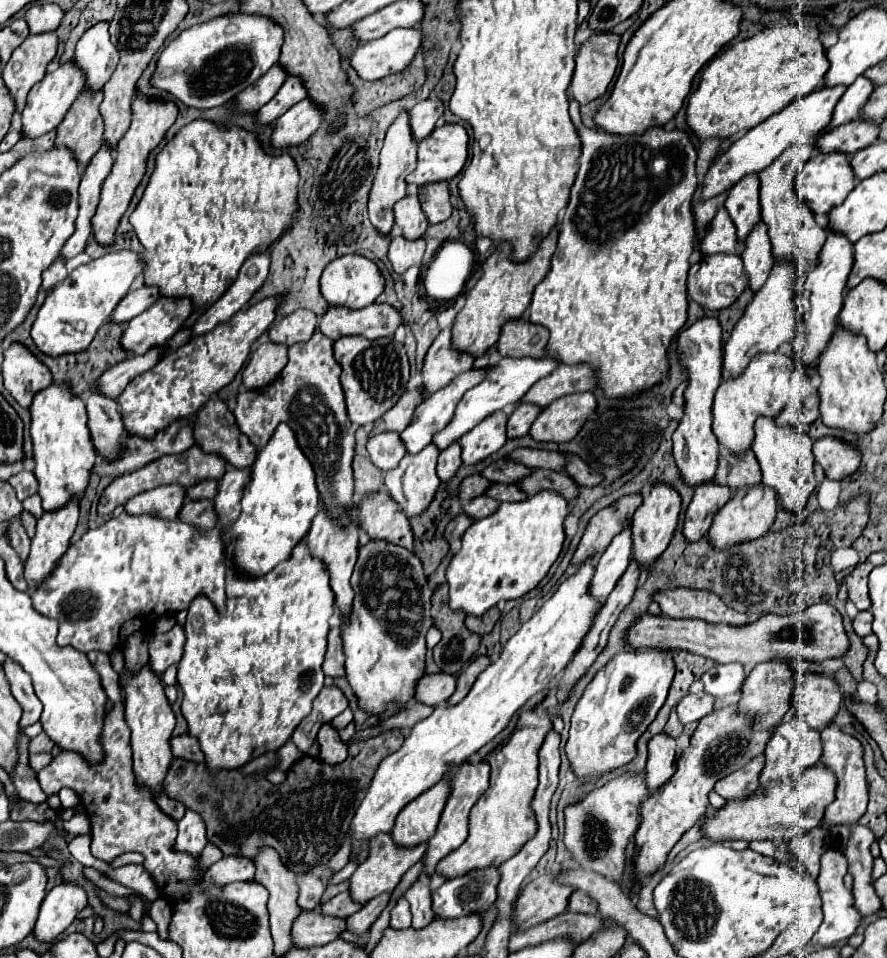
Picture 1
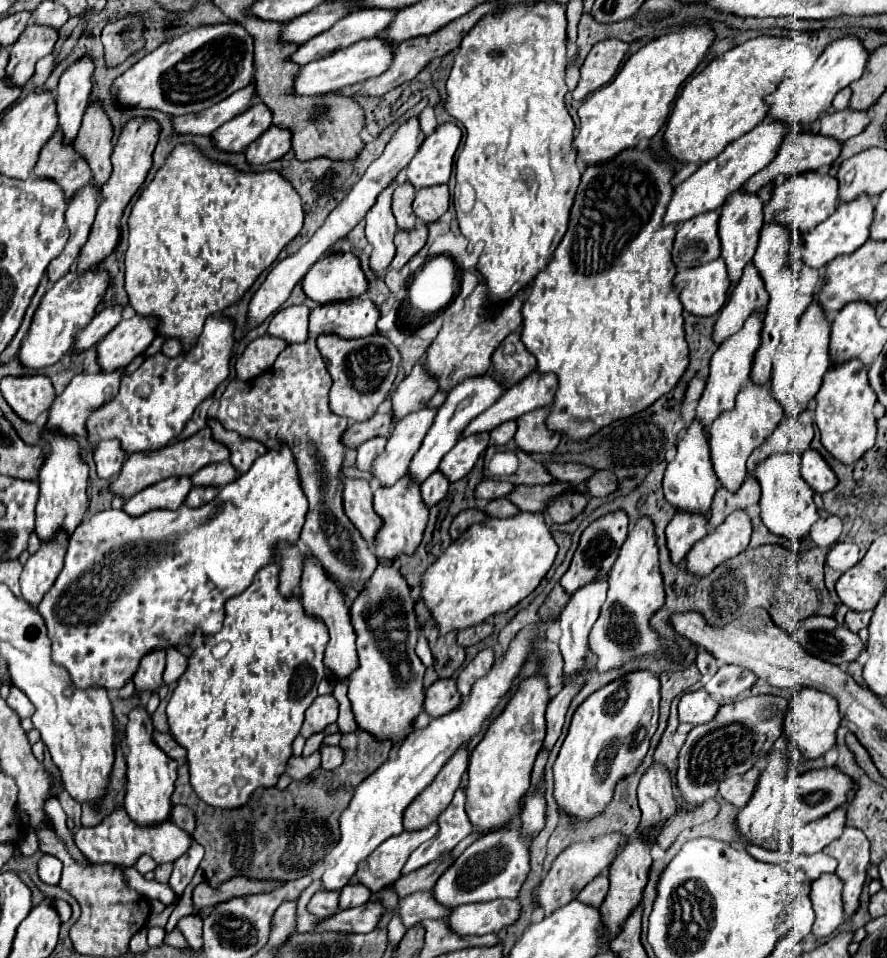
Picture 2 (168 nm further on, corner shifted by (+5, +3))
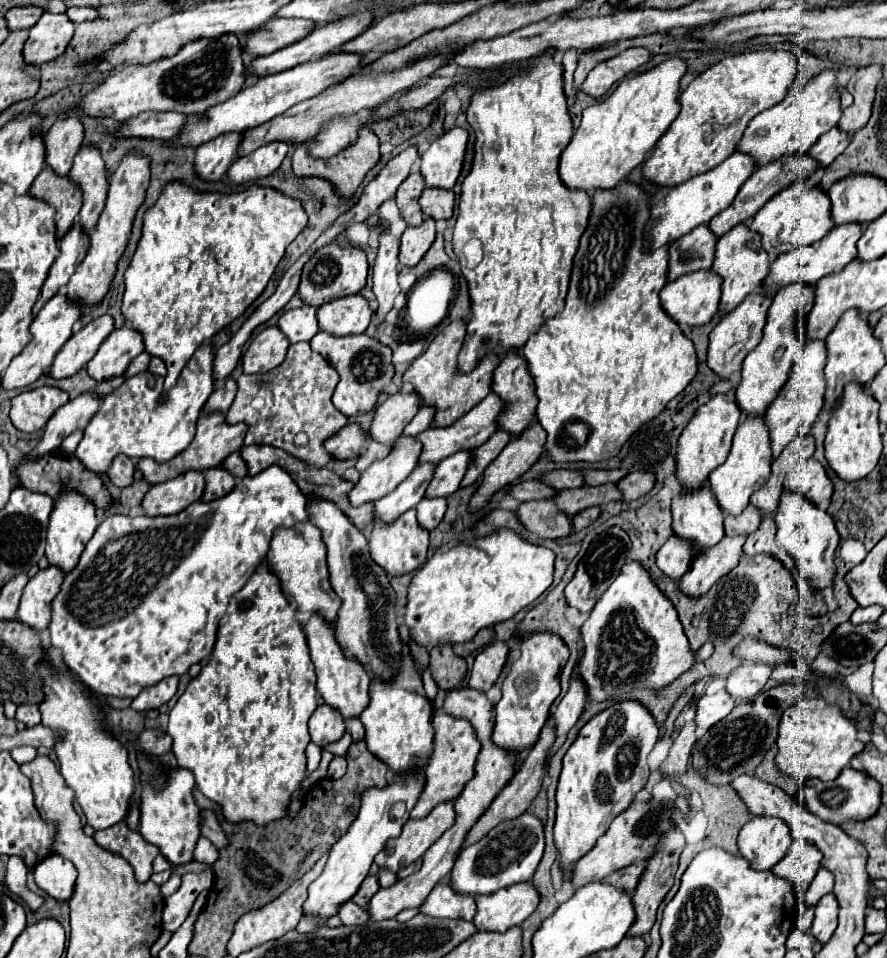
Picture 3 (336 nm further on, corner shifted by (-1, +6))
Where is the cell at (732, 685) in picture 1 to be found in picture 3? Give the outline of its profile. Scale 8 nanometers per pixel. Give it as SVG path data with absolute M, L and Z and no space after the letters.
M742 664L726 680L726 690L732 698L754 698L770 678L770 668L764 664Z

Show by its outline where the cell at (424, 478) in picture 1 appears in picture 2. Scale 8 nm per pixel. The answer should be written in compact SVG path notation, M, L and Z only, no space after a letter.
M408 473L390 487L380 487L374 491L374 511L384 519L376 535L376 557L378 559L396 559L400 553L412 555L412 551L422 541L422 533L428 521L428 507L420 495L420 483L416 483Z

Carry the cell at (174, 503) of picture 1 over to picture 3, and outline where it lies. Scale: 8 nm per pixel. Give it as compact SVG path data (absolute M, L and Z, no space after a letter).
M188 470L168 482L150 486L144 496L142 508L148 516L170 516L188 508L192 502L200 500L204 494L204 474L198 470Z

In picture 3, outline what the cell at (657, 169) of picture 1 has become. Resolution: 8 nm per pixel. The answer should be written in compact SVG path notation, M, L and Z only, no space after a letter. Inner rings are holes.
M622 182L618 188L612 188L610 192L594 192L592 194L590 224L588 224L586 232L582 234L580 248L578 248L578 254L574 258L574 268L572 268L572 278L570 278L570 290L568 290L568 296L566 296L566 308L554 320L548 320L542 328L538 328L538 332L522 348L522 356L526 358L528 372L534 378L536 396L540 400L538 408L536 408L536 420L538 420L538 424L548 434L544 452L556 464L564 464L564 462L606 462L606 460L612 460L614 456L618 456L618 452L630 440L630 436L634 432L638 432L648 420L656 418L666 408L666 404L674 396L678 396L690 384L690 380L696 376L696 352L694 352L694 344L682 334L678 324L674 324L674 320L670 320L670 316L666 316L666 312L662 312L660 298L658 298L658 292L668 282L666 280L668 248L658 248L658 252L650 252L650 256L642 256L644 226L646 226L646 216L648 214L650 214L648 196L638 186L634 186L634 184ZM574 422L580 422L580 424L588 426L588 438L586 438L586 442L582 446L574 444L574 436L570 436L570 432L568 432L568 426L574 424Z

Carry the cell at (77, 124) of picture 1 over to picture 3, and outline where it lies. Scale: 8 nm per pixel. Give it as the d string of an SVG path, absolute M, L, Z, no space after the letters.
M50 168L42 170L30 188L30 196L44 200L56 208L56 238L60 240L72 226L82 208L82 194L70 186L68 176L58 180Z

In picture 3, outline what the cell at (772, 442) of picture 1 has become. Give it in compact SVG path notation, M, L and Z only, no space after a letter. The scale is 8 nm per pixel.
M784 490L780 496L780 506L774 514L774 520L778 526L776 544L782 546L784 550L788 550L788 554L792 554L796 558L796 566L798 566L800 574L804 576L806 584L814 592L822 592L826 588L832 588L834 586L834 574L836 574L834 550L840 542L840 534L836 530L834 518L828 512L806 502L802 496L790 494Z

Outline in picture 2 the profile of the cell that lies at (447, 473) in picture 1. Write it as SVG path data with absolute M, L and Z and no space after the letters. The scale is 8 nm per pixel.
M436 469L424 483L422 483L422 499L428 507L436 505L438 501L444 499L446 491L448 491L448 477L444 473L440 473L440 469Z

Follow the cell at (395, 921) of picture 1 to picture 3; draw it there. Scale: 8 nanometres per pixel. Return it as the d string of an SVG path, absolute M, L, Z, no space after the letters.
M438 884L420 906L420 912L436 918L460 918L472 922L476 914L476 902L470 894L458 894L450 886Z

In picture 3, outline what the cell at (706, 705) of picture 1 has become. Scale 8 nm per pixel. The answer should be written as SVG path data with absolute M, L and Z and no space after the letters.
M720 690L720 692L712 694L712 696L702 696L698 700L698 710L696 710L694 722L708 730L716 722L726 718L734 710L734 706L736 706L736 702L726 690Z

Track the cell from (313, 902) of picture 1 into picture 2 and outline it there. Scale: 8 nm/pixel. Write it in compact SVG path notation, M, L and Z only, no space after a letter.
M316 891L308 903L308 911L320 919L334 915L338 911L338 891Z

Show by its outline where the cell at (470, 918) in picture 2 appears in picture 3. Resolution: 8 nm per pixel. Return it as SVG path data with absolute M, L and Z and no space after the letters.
M532 882L512 884L488 896L476 896L476 918L478 930L506 932L512 926L520 926L540 902L540 894Z

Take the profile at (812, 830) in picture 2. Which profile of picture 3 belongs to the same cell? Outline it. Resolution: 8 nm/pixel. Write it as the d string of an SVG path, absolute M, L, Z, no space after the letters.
M794 840L788 854L772 868L772 872L782 880L792 882L796 894L802 896L818 872L820 860L822 854L818 852L818 848L810 848L810 844Z

